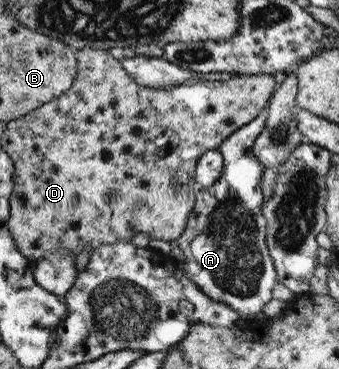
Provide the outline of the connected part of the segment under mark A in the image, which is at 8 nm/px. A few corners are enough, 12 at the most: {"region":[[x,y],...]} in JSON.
{"region":[[264,113],[217,145],[176,240],[184,277],[237,314],[277,283],[265,244]]}

